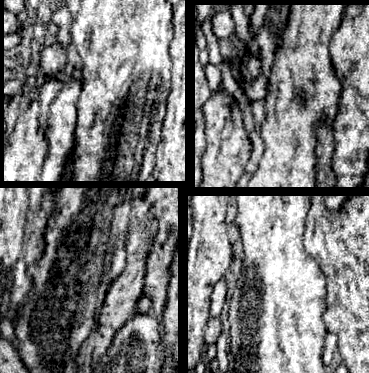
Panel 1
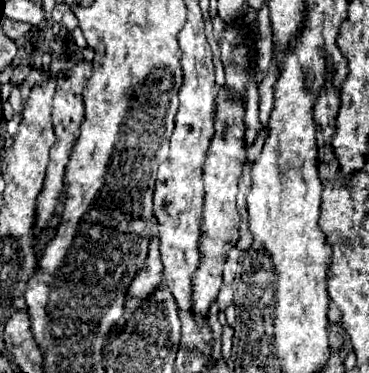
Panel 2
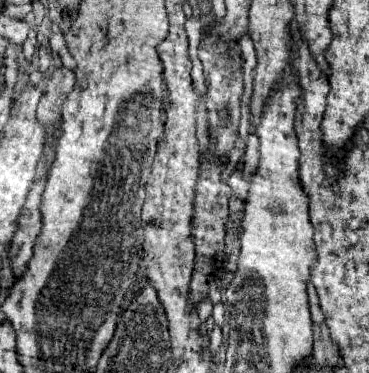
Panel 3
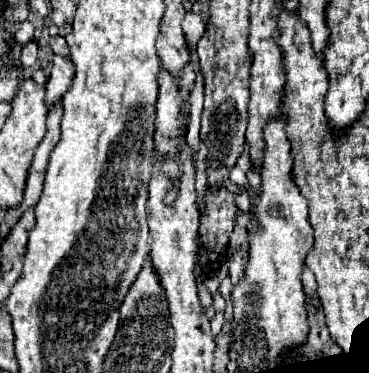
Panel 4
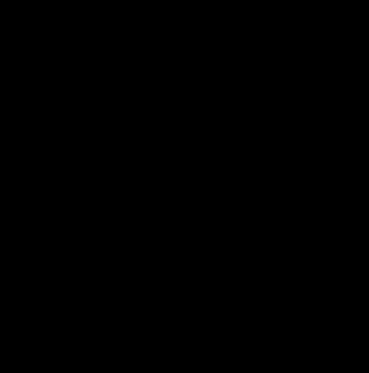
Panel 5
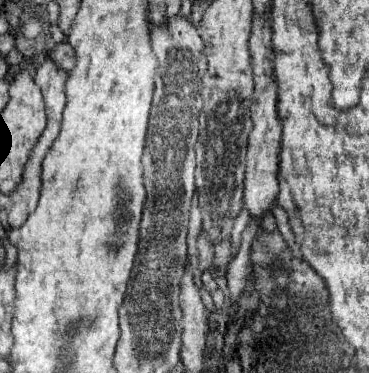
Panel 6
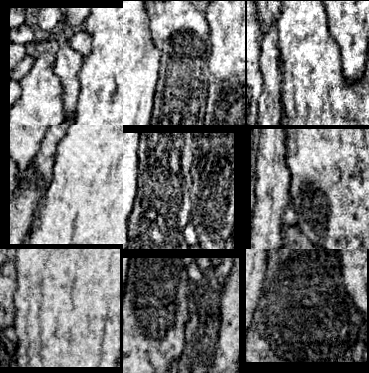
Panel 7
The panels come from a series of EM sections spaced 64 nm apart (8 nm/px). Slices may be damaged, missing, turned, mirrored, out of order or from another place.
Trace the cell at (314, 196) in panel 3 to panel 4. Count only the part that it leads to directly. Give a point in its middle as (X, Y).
(349, 190)

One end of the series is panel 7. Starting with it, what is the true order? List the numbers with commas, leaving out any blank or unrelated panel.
7, 6, 4, 3, 2, 1

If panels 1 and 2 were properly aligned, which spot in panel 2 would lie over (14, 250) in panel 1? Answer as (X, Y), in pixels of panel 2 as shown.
(34, 232)

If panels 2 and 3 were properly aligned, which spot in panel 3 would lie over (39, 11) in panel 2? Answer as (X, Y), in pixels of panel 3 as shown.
(22, 28)

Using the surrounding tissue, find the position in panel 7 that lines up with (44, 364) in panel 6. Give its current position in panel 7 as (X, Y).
(48, 342)

